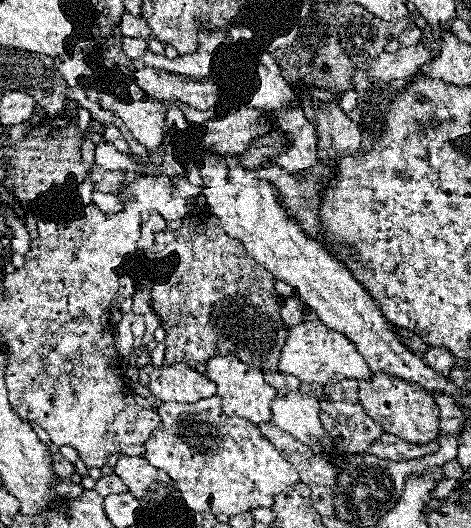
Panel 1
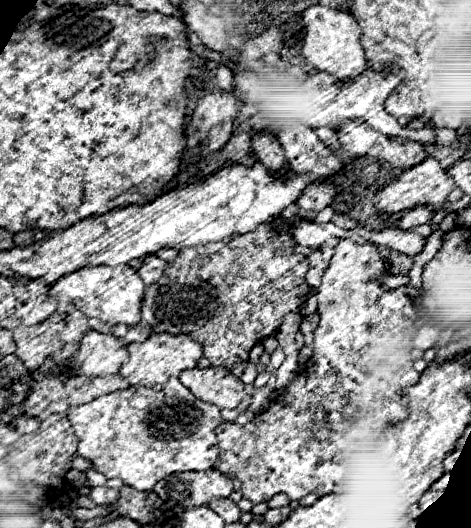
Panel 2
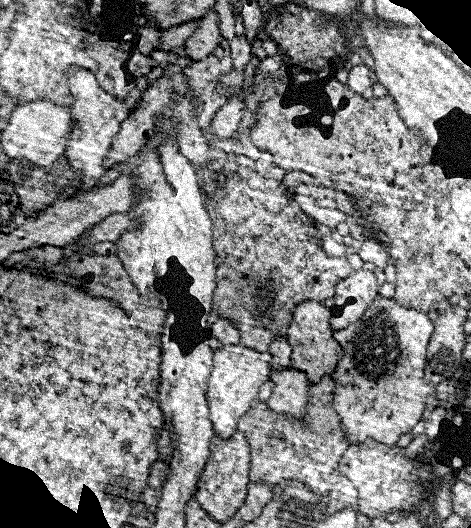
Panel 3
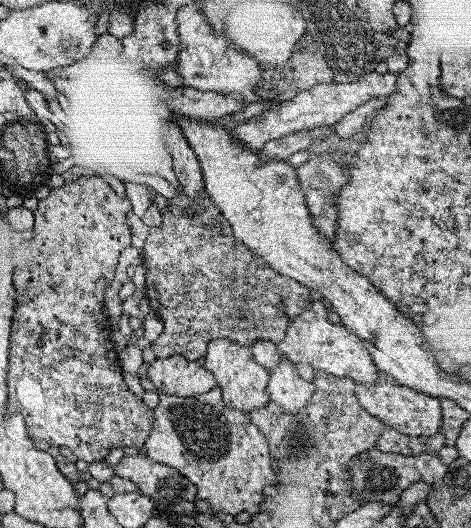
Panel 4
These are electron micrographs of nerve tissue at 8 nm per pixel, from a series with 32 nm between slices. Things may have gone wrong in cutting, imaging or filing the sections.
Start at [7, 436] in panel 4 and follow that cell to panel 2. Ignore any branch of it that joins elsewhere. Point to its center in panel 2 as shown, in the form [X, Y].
[407, 458]

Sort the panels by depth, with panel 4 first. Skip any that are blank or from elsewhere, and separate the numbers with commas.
4, 3, 2, 1

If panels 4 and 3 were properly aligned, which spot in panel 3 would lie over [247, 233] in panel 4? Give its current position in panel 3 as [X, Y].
[201, 228]

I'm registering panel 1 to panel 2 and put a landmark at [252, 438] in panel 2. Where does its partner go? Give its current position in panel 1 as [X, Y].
[122, 411]

